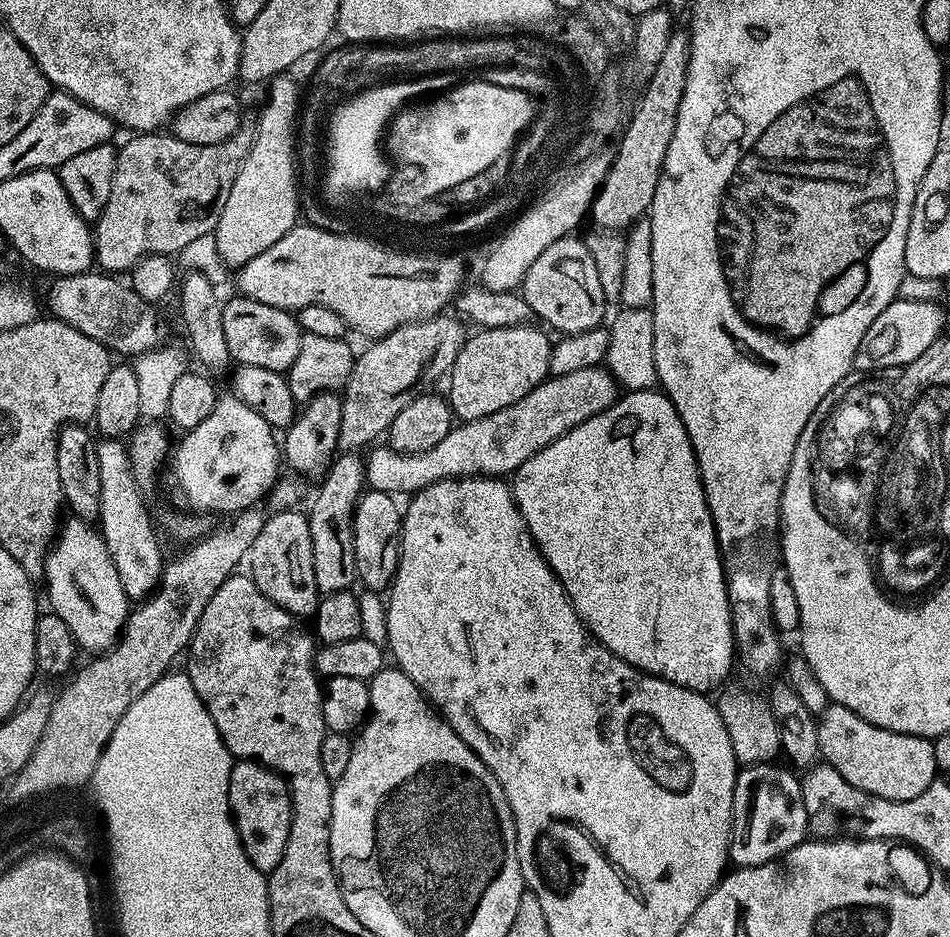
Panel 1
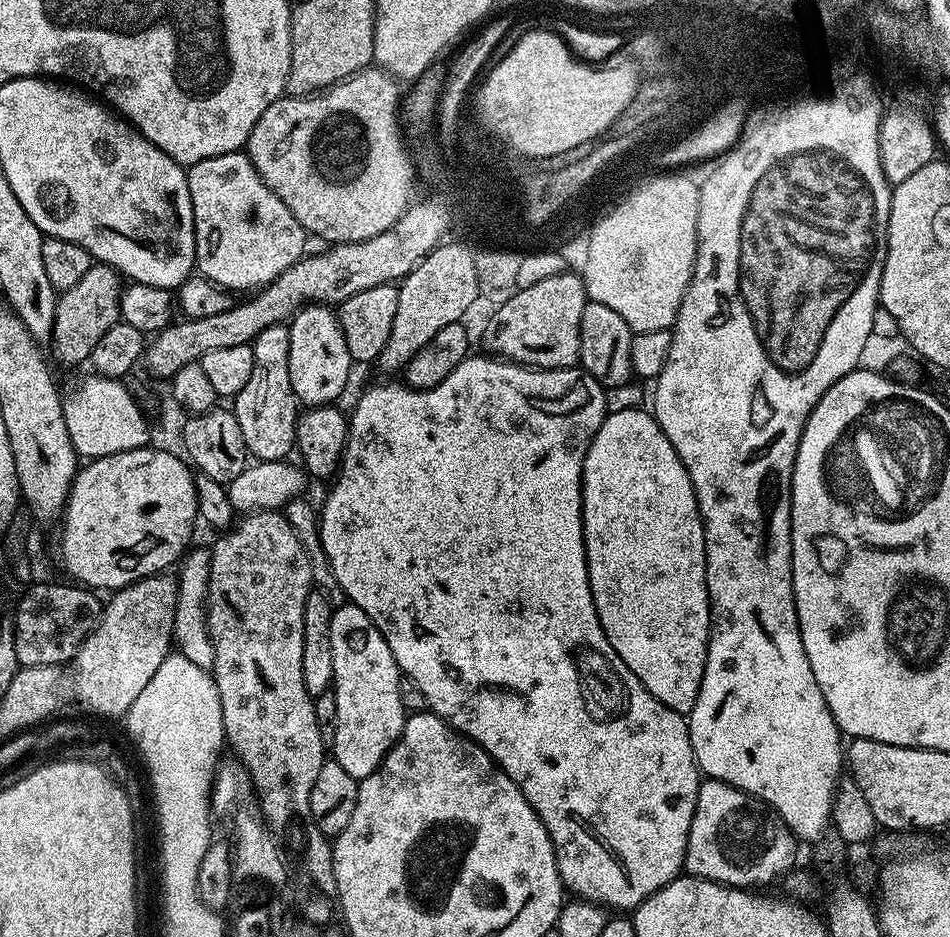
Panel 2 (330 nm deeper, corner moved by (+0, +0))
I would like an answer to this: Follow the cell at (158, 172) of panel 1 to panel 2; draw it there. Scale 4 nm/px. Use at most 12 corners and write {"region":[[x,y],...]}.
{"region":[[93,263],[59,293],[51,359],[89,359],[120,320],[122,277]]}

